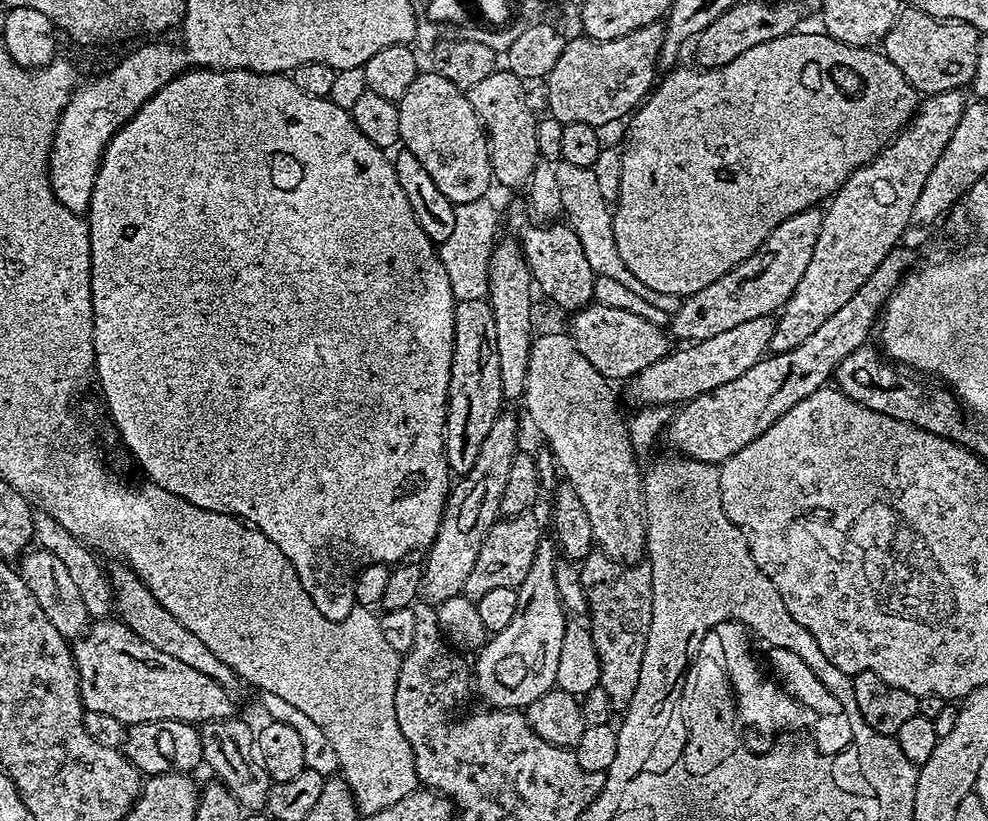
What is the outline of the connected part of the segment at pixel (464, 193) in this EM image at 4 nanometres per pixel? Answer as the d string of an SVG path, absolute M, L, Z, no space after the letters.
M431 70L421 71L410 84L410 90L402 94L402 98L396 105L398 110L398 134L403 151L414 154L418 162L430 174L430 179L450 198L454 205L473 202L489 195L494 188L492 167L490 166L490 154L488 153L488 133L484 130L484 123L480 115L470 106L468 94L465 89L454 86L450 78L442 78L442 74Z

